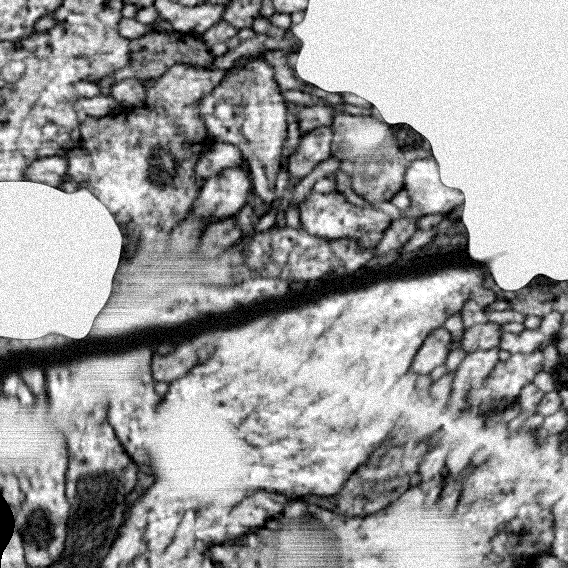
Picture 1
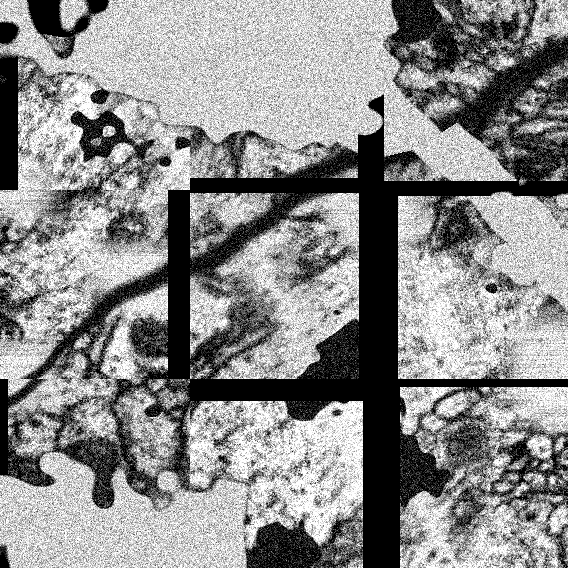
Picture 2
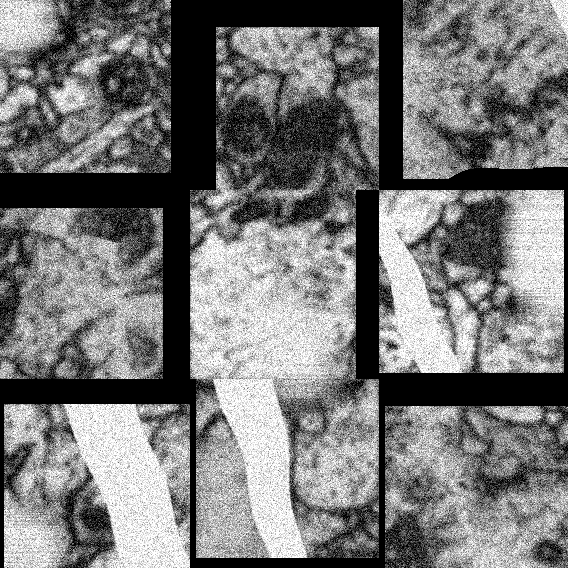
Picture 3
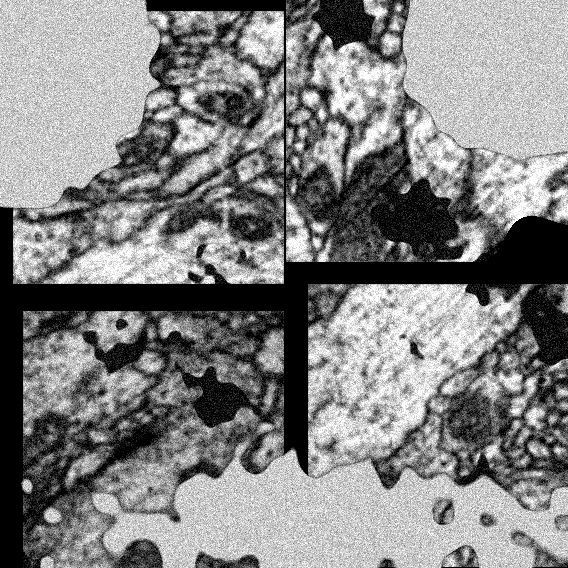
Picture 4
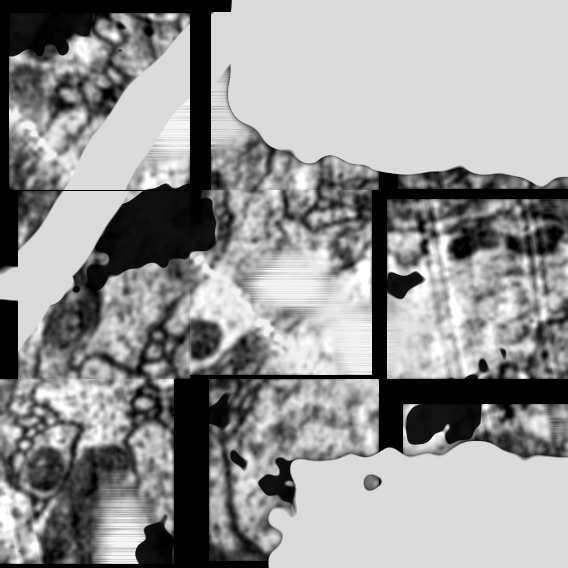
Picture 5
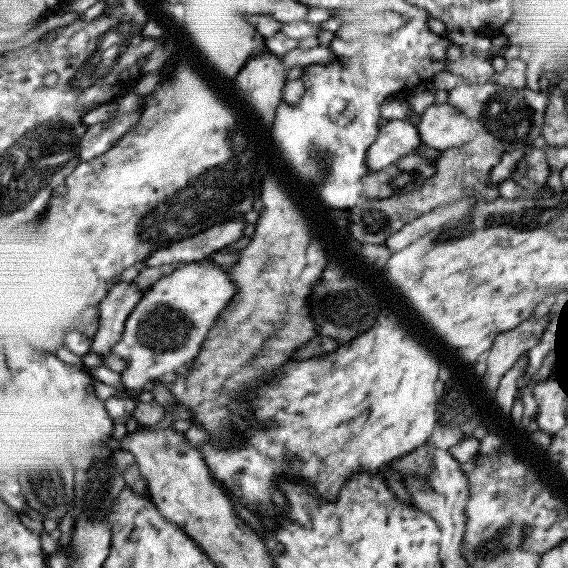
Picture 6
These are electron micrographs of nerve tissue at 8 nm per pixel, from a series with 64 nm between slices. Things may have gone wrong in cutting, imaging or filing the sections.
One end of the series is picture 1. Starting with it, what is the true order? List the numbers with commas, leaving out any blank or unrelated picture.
1, 2, 4, 5, 3, 6

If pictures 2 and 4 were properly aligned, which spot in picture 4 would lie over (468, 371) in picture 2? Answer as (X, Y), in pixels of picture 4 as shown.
(461, 352)

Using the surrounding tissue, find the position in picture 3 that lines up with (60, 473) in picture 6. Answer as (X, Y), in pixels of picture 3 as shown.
(266, 114)

